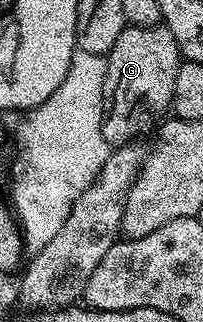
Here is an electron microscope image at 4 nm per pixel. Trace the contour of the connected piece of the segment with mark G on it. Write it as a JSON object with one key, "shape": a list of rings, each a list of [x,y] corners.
{"shape":[[[160,23],[153,27],[128,25],[121,31],[121,35],[117,35],[117,43],[113,43],[106,58],[107,74],[103,88],[103,137],[108,146],[118,147],[134,142],[138,138],[135,136],[150,123],[151,117],[157,116],[162,109],[166,110],[170,106],[173,99],[173,83],[177,83],[181,54],[173,31],[169,31],[166,24]]]}

